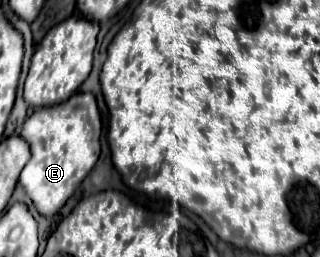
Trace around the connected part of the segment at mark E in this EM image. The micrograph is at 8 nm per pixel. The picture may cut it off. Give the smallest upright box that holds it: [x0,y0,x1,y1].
[20,94,100,218]

